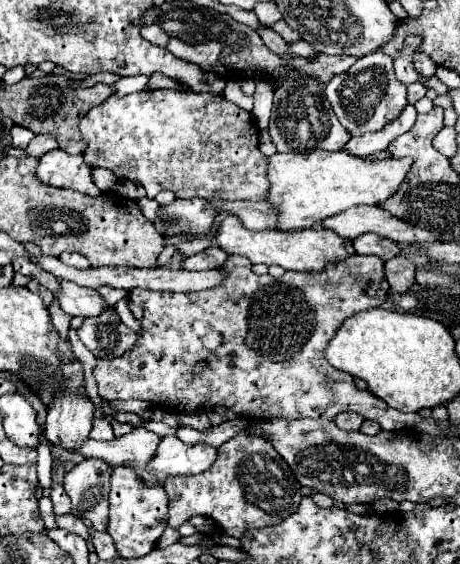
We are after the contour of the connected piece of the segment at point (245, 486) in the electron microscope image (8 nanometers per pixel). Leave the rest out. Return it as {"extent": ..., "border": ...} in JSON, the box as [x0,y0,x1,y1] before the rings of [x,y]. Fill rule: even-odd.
{"extent":[165,433,303,539],"border":[[[239,433],[239,437],[225,441],[217,449],[215,463],[201,475],[167,479],[165,491],[169,497],[169,527],[179,529],[191,515],[203,515],[213,519],[225,535],[235,539],[241,539],[253,529],[279,525],[299,509],[303,499],[301,485],[285,459],[275,453],[269,441],[249,433]]]}

